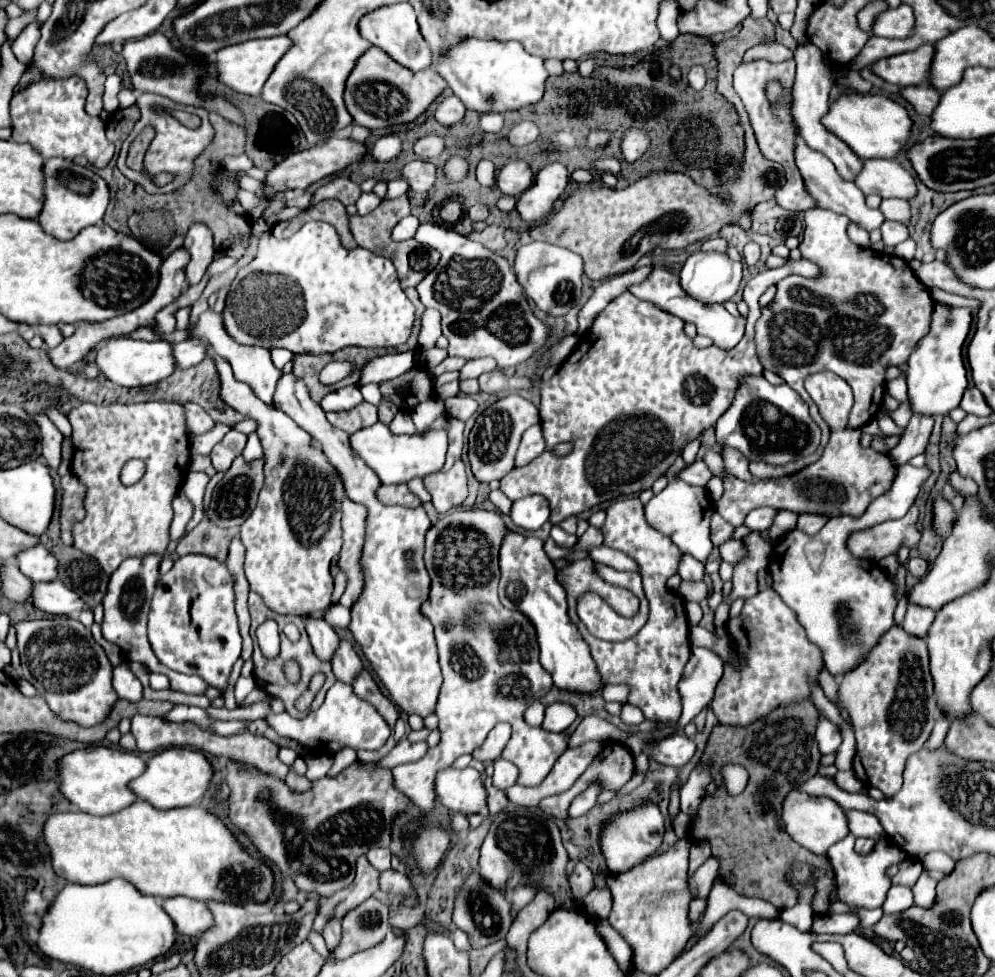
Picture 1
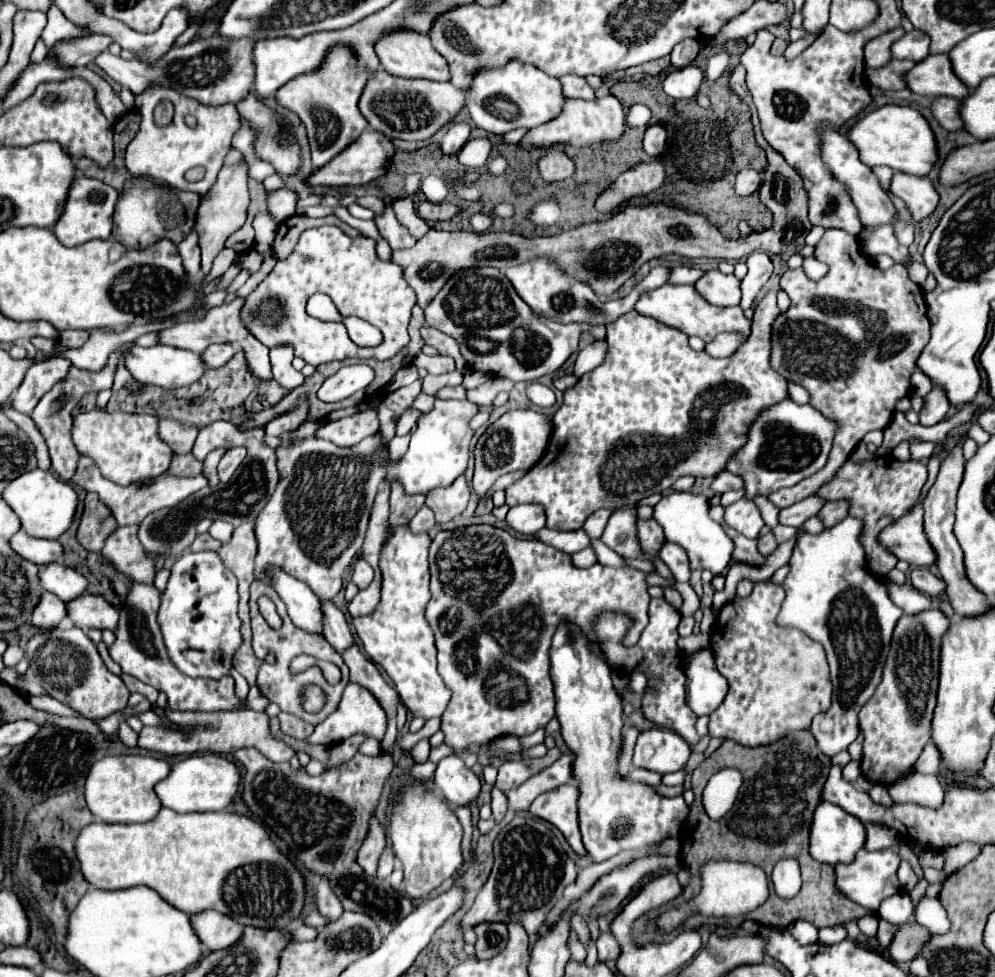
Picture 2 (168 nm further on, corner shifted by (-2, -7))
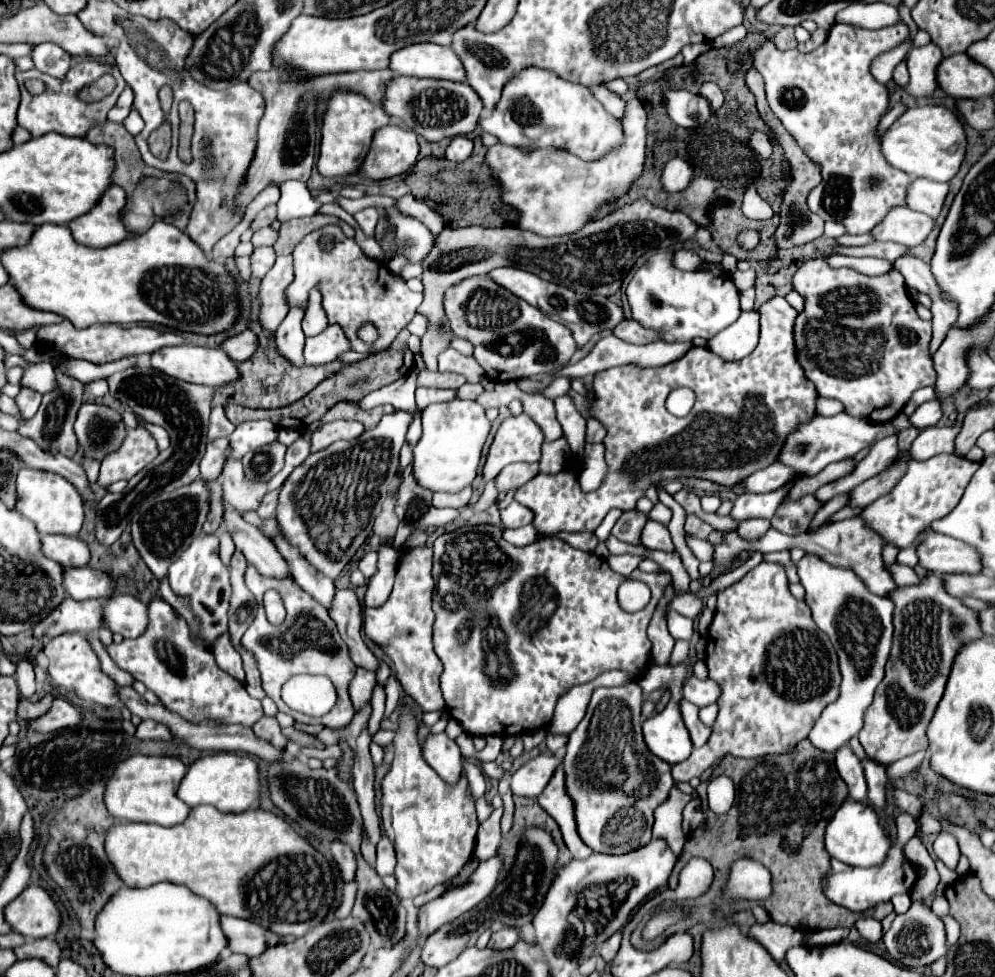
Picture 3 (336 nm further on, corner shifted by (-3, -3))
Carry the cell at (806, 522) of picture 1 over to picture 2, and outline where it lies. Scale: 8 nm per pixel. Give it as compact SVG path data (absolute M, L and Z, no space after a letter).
M834 501L834 503L826 503L824 507L822 507L822 511L818 513L818 517L824 521L824 525L826 527L834 527L836 523L840 523L846 515L848 515L848 505L850 503L846 503L846 501Z

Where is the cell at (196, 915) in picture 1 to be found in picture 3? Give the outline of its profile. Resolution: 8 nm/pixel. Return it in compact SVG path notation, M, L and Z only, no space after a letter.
M221 915L219 923L227 937L227 947L233 953L243 953L243 955L255 957L255 955L261 955L269 945L279 943L277 935L273 935L271 931L267 931L247 919Z

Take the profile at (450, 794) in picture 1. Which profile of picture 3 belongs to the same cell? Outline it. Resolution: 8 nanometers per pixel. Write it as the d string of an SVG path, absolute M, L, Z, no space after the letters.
M445 733L427 735L423 743L423 757L447 783L457 783L463 775L463 755L453 739Z

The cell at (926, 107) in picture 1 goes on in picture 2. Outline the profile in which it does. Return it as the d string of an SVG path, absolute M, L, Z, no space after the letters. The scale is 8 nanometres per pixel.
M936 97L932 103L932 113L938 123L948 131L962 131L962 119L958 115L960 101L954 97Z

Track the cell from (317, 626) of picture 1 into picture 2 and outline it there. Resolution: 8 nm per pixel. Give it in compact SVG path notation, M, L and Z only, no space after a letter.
M270 567L268 577L270 577L270 587L284 601L294 625L310 633L322 633L322 611L314 591L310 591L306 583L294 579L280 567Z

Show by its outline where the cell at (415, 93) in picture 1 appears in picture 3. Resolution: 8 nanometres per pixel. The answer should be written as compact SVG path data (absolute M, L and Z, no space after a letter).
M395 77L385 85L381 107L387 115L405 127L411 127L419 137L427 141L451 139L455 135L467 135L475 129L483 103L479 95L465 83L421 77Z

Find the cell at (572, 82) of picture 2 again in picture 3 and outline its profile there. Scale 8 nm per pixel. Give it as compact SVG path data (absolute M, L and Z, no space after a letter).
M593 85L589 87L589 91L593 93L593 97L597 97L597 101L603 103L603 107L613 115L613 117L623 117L623 107L625 107L625 101L611 93L605 85Z

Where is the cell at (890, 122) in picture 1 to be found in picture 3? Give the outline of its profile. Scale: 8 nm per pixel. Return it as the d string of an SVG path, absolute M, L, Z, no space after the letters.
M927 105L907 109L883 135L881 153L887 163L905 171L909 177L925 177L931 181L949 181L957 175L965 157L965 131L957 115L945 107Z

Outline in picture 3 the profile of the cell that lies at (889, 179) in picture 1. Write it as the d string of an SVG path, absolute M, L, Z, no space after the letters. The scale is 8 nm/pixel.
M915 179L907 189L907 207L935 219L943 207L947 191L949 191L947 183L937 183L931 179Z

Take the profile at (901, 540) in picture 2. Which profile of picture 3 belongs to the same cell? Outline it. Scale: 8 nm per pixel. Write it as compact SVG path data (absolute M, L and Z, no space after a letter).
M927 527L915 543L919 565L931 573L979 573L979 553L967 543Z

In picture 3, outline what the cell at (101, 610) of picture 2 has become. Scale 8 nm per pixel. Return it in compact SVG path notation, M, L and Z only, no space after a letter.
M111 595L103 603L103 623L111 633L121 633L123 637L135 639L143 633L147 625L147 605L131 595Z

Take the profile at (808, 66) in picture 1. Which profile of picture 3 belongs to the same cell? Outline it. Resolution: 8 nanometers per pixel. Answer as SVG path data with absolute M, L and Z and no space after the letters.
M893 207L885 219L871 231L875 241L895 241L905 247L915 247L925 241L933 229L933 219L909 207Z

